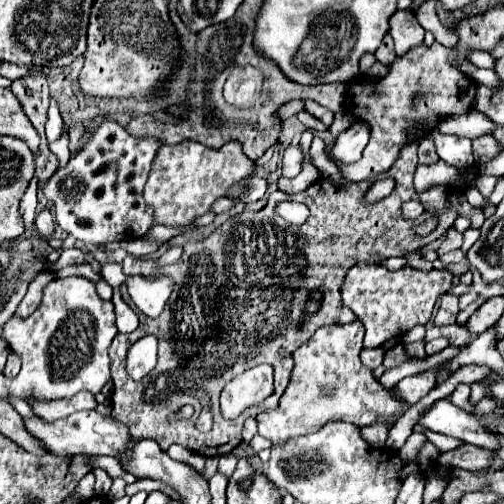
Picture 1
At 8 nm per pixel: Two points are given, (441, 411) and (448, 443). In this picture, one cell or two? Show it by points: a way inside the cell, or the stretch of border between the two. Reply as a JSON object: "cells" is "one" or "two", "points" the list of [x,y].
{"cells":"two","points":[[418,423],[435,433],[460,439],[465,443]]}

